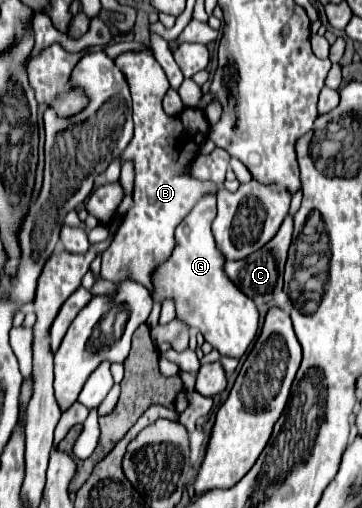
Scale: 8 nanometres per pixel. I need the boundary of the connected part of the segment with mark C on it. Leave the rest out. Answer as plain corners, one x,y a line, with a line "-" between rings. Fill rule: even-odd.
287,215
285,221
281,223
277,235
267,245
263,245
263,249
251,253
247,259
225,263
225,273
231,277
231,281
235,285
239,285
239,289
243,289
243,293
247,297
255,299
257,305
271,303
273,297
277,295
277,291
283,289
283,269
285,269
287,251
289,251
289,245
291,245
291,233
293,233
293,217

